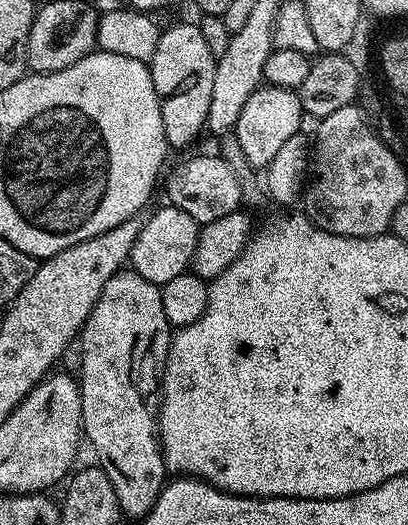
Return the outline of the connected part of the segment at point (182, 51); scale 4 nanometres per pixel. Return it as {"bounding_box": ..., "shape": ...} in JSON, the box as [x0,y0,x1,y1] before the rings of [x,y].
{"bounding_box":[148,24,215,150],"shape":[[[197,24],[174,25],[171,29],[163,28],[159,32],[155,53],[150,57],[148,64],[160,103],[166,144],[171,150],[182,149],[185,145],[192,144],[201,133],[204,133],[208,117],[208,102],[212,100],[212,75],[215,60],[212,51],[208,51],[208,43],[204,43],[204,35],[198,29]]]}

